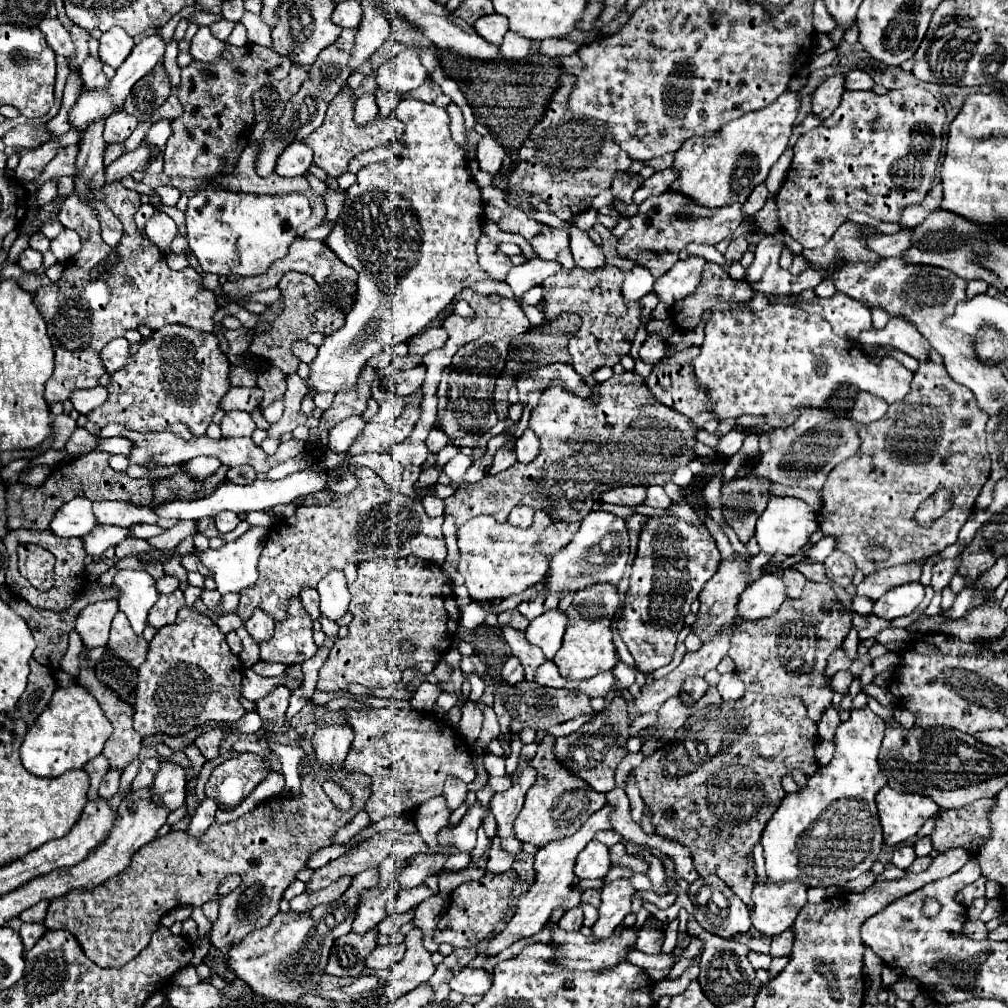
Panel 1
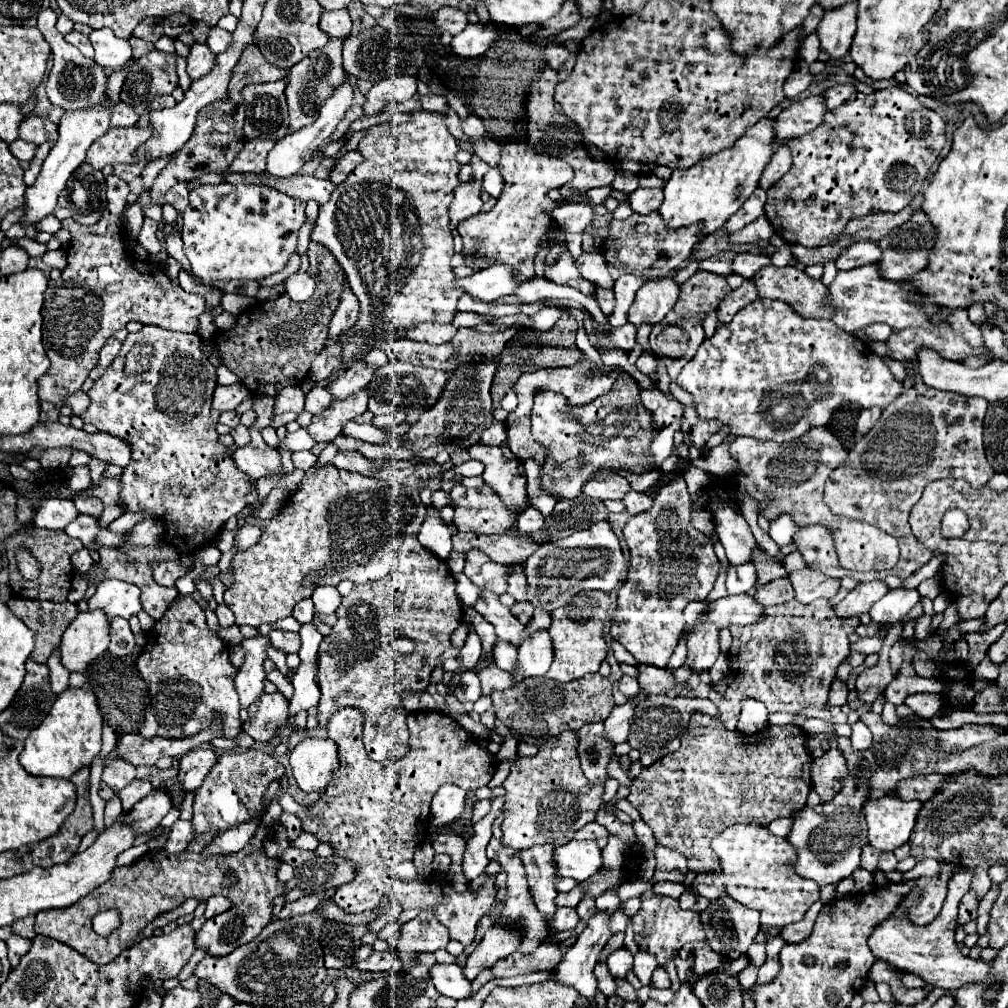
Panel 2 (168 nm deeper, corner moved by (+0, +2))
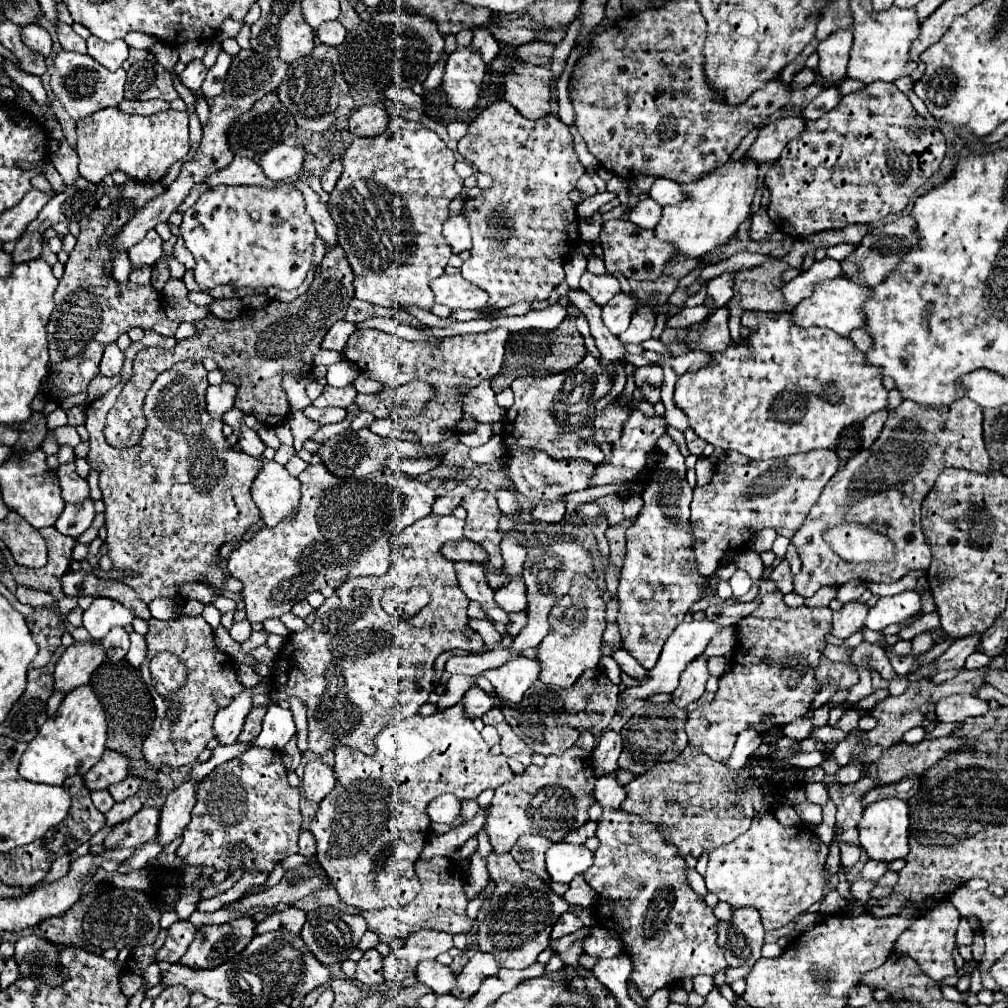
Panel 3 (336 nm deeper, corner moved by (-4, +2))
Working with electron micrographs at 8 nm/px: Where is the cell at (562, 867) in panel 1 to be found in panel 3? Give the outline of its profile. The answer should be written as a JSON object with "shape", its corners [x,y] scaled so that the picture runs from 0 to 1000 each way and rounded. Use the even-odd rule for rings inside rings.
{"shape":[[[472,944],[464,956],[458,960],[458,964],[452,970],[452,978],[448,980],[448,988],[452,990],[466,990],[474,984],[480,970],[490,968],[494,964],[494,954],[490,948],[482,948],[478,944]]]}

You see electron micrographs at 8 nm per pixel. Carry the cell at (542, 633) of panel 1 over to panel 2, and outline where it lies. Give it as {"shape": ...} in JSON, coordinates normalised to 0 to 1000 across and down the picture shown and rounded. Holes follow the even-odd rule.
{"shape":[[[532,625],[514,643],[514,667],[508,669],[512,677],[522,671],[540,671],[550,657],[550,643],[544,625]]]}

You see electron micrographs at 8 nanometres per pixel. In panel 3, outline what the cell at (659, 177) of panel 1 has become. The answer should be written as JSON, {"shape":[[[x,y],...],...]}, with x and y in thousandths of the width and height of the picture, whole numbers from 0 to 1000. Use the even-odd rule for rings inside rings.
{"shape":[[[643,196],[643,198],[633,200],[633,202],[625,208],[623,218],[625,218],[627,222],[631,222],[633,226],[649,228],[651,222],[655,220],[655,210],[657,210],[657,206],[655,206],[647,196]]]}

